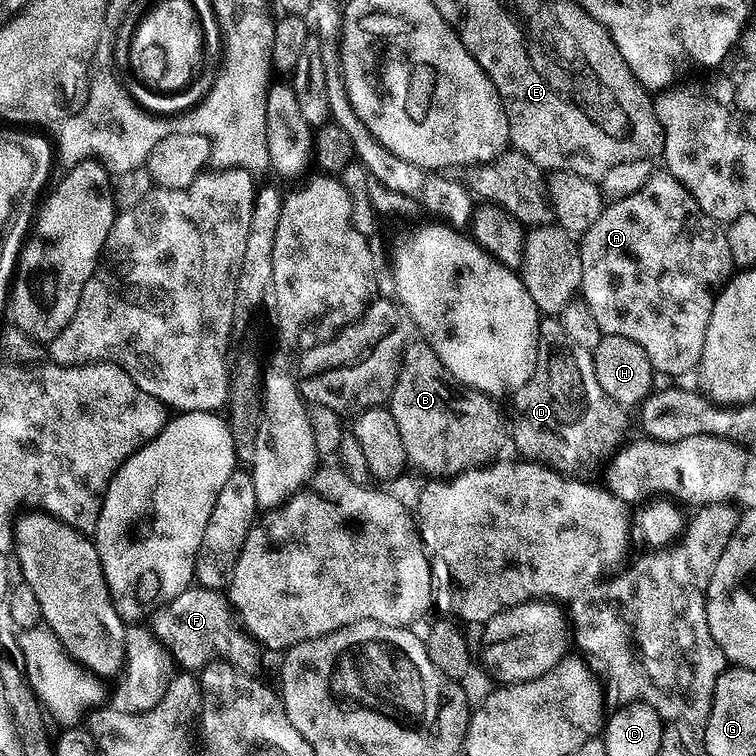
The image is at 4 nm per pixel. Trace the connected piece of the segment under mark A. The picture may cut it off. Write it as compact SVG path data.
M656 170L646 182L646 186L642 186L642 190L637 190L635 194L630 194L630 198L605 203L602 214L598 214L598 222L594 222L590 230L582 233L578 243L582 258L582 282L579 295L586 302L586 306L590 306L590 314L594 314L594 319L598 321L598 326L604 331L604 335L621 336L638 342L638 346L646 350L653 369L657 373L665 372L668 376L684 376L687 372L695 373L700 366L702 346L706 342L706 326L710 326L710 314L714 310L716 294L728 283L734 272L725 225L719 220L710 218L710 214L706 214L702 206L694 202L690 190L686 190L686 186L678 182L678 178L674 178L667 170Z

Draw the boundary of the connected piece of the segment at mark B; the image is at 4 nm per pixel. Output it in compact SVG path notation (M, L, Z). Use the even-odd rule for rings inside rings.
M422 338L409 339L404 345L404 354L400 358L400 372L396 375L396 384L392 387L390 397L390 407L394 414L394 422L398 422L398 434L402 434L402 446L406 450L409 461L414 465L417 464L427 475L432 478L451 478L457 476L460 472L465 472L467 468L475 468L483 465L485 462L491 461L497 455L496 447L500 444L500 412L496 409L497 401L493 397L487 396L485 392L479 392L476 388L466 388L460 385L453 376L446 370L446 366L442 366L442 362L438 358L438 354L434 354L434 350Z

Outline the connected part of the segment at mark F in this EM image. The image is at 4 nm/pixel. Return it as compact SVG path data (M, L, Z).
M187 588L178 598L157 608L150 617L150 631L184 670L199 670L221 659L243 672L255 673L260 664L261 645L234 619L227 595L214 588Z

